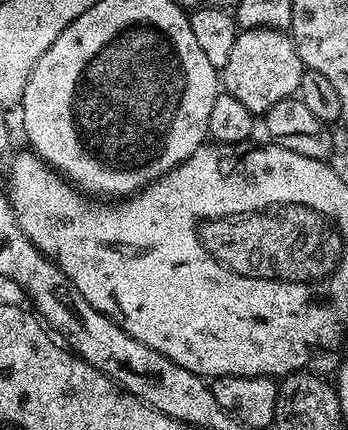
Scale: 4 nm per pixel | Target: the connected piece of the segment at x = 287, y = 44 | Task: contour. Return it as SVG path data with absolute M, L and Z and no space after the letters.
M271 27L242 29L236 45L232 45L228 65L220 68L220 83L225 94L236 97L254 116L262 117L276 101L297 96L303 70L300 53L296 53L294 40L286 31L273 31Z

